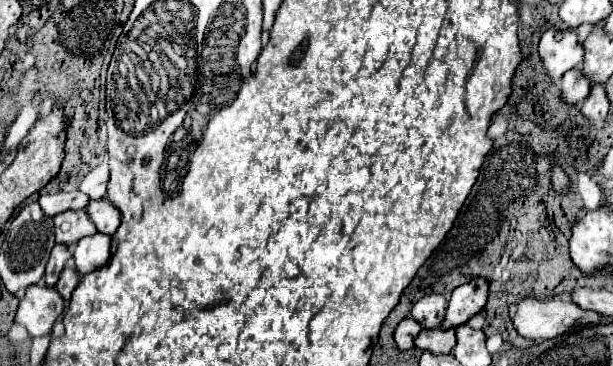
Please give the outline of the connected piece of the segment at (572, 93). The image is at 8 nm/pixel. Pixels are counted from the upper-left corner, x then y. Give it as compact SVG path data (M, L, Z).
M570 69L562 77L562 97L568 105L576 105L578 101L586 99L590 93L590 83L586 83L586 77L582 77L580 69Z

